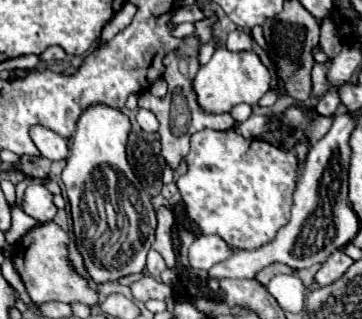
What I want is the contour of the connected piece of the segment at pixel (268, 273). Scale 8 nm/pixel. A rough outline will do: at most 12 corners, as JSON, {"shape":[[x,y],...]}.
{"shape":[[272,264],[261,270],[255,279],[264,286],[277,274],[292,273],[293,269]]}

